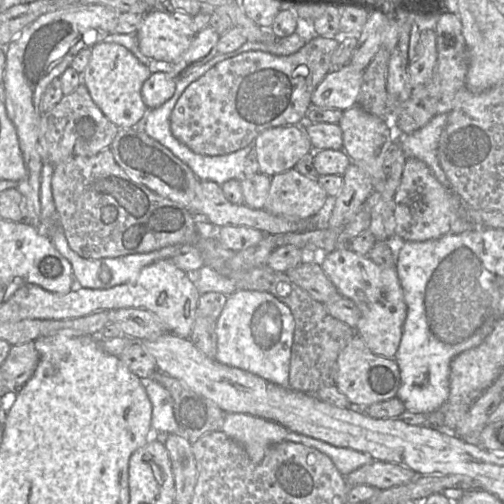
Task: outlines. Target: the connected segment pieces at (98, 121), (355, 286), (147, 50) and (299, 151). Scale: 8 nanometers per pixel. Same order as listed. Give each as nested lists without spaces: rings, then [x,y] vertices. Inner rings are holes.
[[[81,84],[50,110],[42,114],[39,128],[40,155],[43,163],[57,165],[70,156],[92,157],[109,148],[119,127],[111,122],[92,100],[85,84]]]
[[[338,247],[321,254],[319,263],[338,292],[354,301],[360,309],[361,317],[355,334],[361,337],[374,354],[395,359],[407,315],[407,305],[396,267],[378,265],[369,256],[361,255],[349,247]]]
[[[150,10],[135,36],[142,54],[172,63],[189,48],[196,34],[192,16],[181,11]]]
[[[300,125],[272,127],[262,131],[254,140],[254,146],[259,169],[269,177],[285,172],[295,165],[308,153],[314,152],[311,141]]]

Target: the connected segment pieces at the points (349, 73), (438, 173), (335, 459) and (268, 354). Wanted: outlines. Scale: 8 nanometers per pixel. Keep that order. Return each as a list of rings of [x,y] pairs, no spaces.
[[[350,63],[331,70],[312,93],[311,104],[343,112],[356,106],[362,78],[363,71],[357,70]]]
[[[448,113],[436,115],[424,127],[409,135],[400,135],[399,139],[399,145],[407,158],[423,161],[445,187],[449,187],[449,180],[439,164],[437,150],[447,119]]]
[[[290,430],[286,440],[305,444],[326,454],[343,476],[347,476],[357,468],[374,460],[368,453],[348,447],[335,446],[323,440]]]
[[[208,266],[186,272],[199,294],[218,292],[228,296],[216,322],[216,360],[243,369],[280,386],[288,386],[295,321],[291,309],[266,291],[237,290],[227,277]]]

